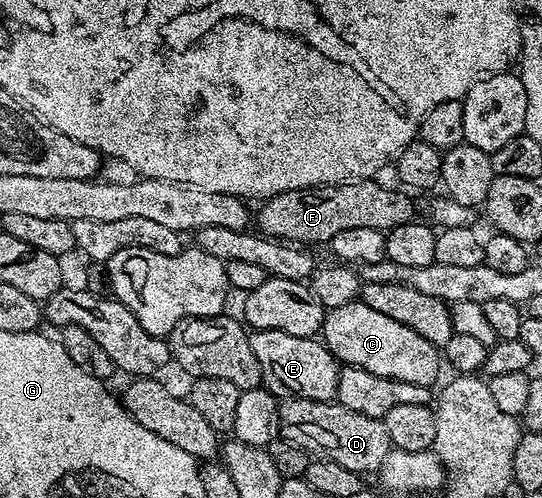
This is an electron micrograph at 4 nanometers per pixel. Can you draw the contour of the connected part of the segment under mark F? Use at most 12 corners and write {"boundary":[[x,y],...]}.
{"boundary":[[376,180],[273,194],[258,230],[328,244],[346,228],[414,218],[403,189]]}

